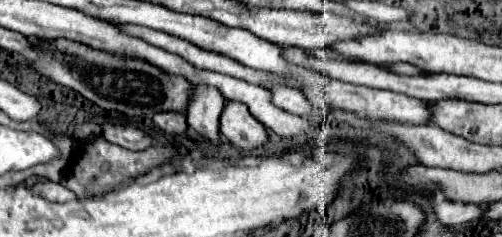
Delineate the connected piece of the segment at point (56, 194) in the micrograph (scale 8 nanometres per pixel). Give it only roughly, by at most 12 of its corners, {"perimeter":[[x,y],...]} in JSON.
{"perimeter":[[55,182],[35,184],[31,190],[51,202],[73,200],[73,192]]}

